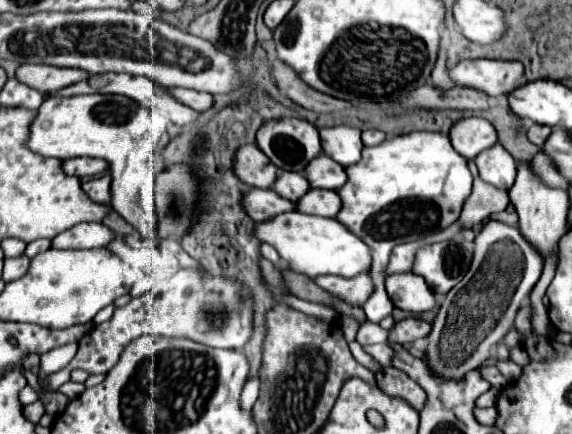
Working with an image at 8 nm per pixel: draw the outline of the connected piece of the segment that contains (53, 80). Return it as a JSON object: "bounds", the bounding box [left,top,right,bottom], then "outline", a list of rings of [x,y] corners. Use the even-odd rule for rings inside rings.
{"bounds":[17,65,89,95],"outline":[[[21,65],[17,69],[17,79],[43,95],[53,95],[57,89],[63,89],[65,85],[73,85],[87,77],[89,73],[81,69],[57,69],[49,65]]]}

